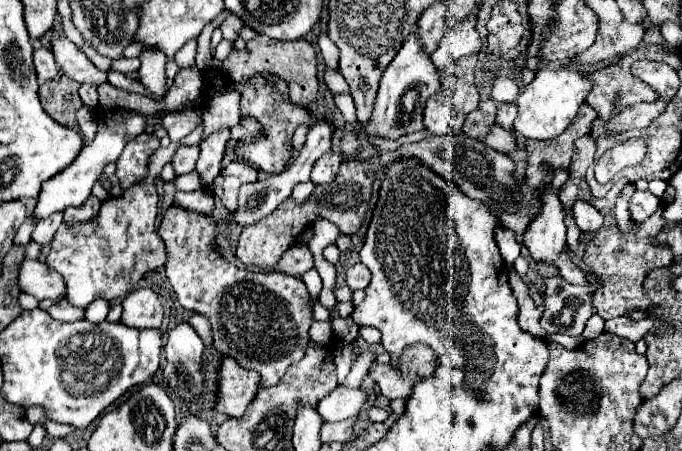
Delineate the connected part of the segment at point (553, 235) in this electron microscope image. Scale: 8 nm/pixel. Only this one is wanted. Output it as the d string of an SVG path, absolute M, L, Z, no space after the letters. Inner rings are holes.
M568 168L557 170L556 175L551 182L551 188L545 190L545 194L541 196L541 208L539 208L539 214L533 218L533 222L529 224L529 228L527 228L525 234L523 234L523 244L529 248L533 260L557 264L565 282L589 286L587 272L583 272L579 266L575 266L575 264L567 258L567 244L565 244L565 232L567 232L567 226L565 226L565 210L563 210L563 204L561 204L561 200L559 200L558 190L566 182L568 177Z

